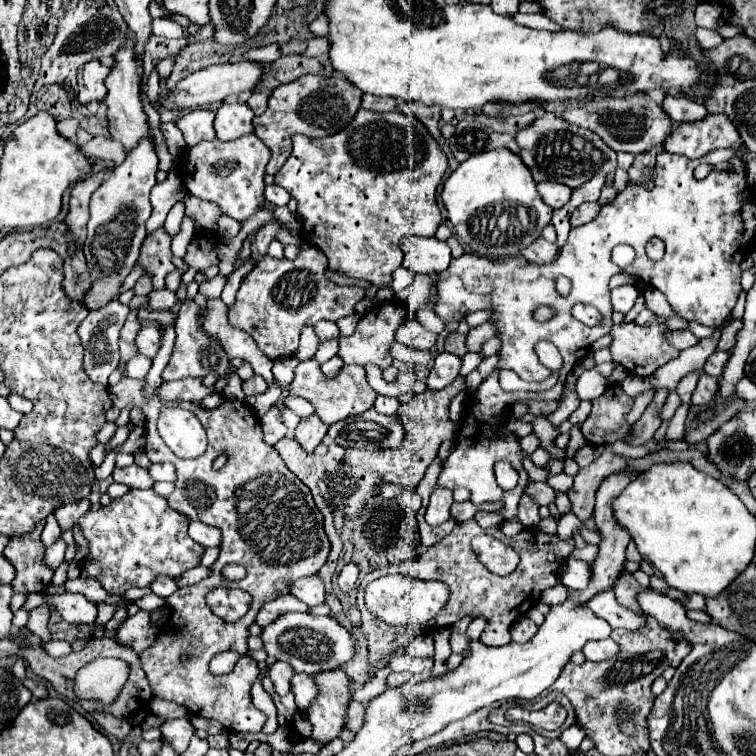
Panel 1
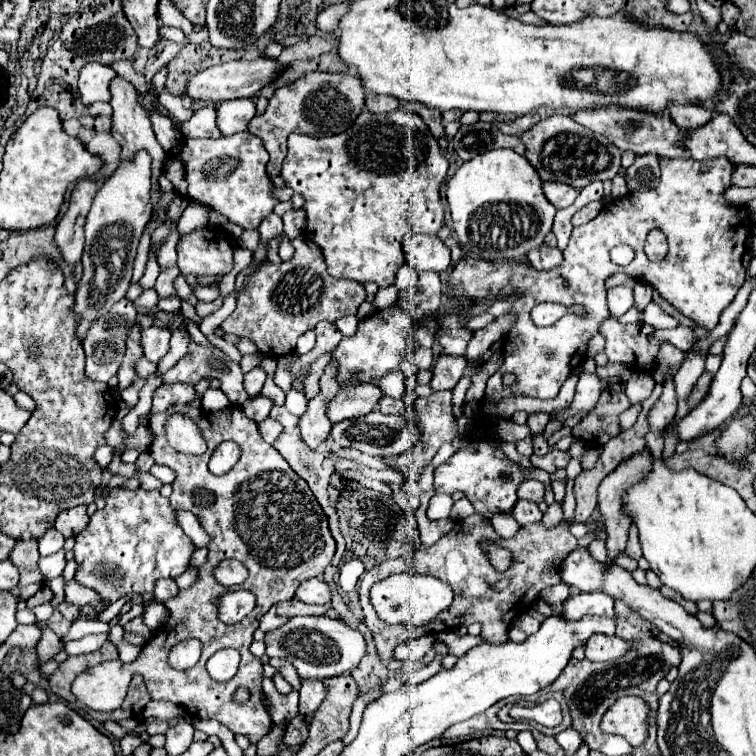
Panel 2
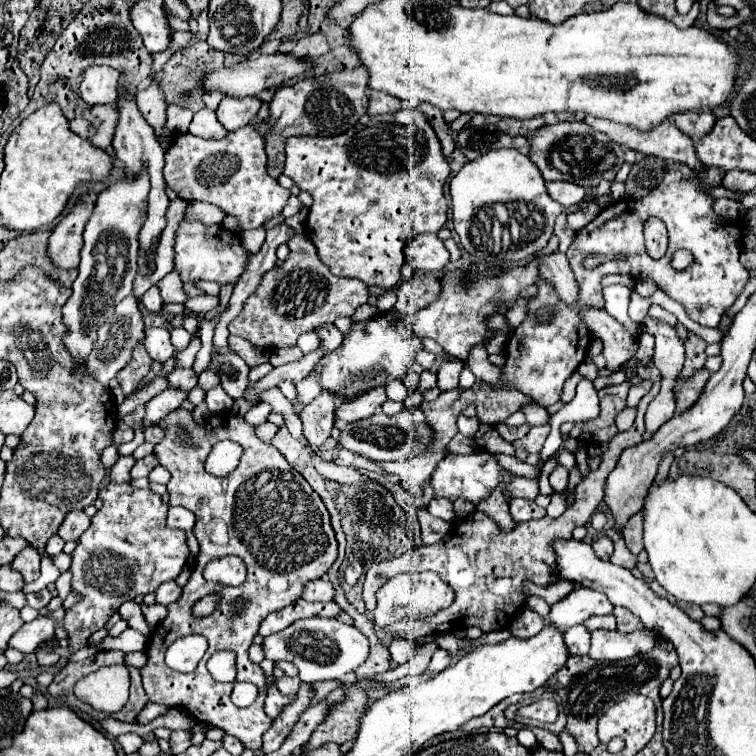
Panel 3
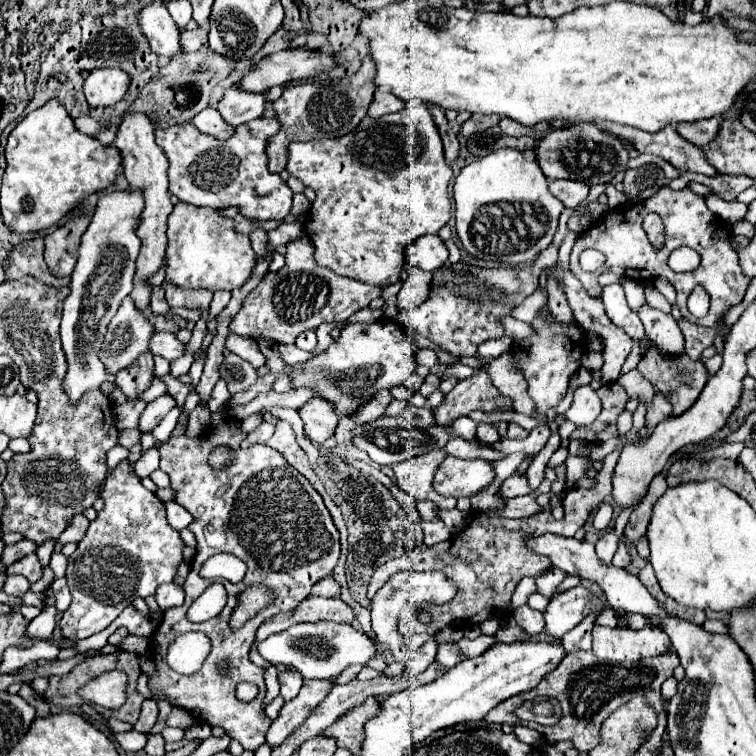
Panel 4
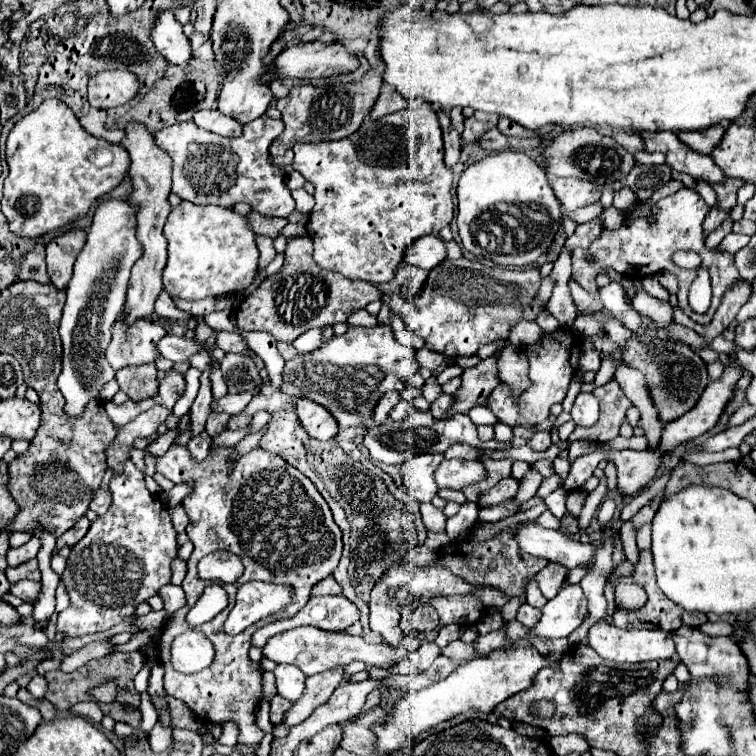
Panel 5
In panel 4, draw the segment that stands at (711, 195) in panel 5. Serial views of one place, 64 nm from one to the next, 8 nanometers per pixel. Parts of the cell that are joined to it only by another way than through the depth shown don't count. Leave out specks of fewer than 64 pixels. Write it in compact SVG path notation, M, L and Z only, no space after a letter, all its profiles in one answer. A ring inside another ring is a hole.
M716 194L708 196L708 198L706 198L706 204L708 204L708 208L710 208L716 216L720 216L722 222L728 222L728 224L736 224L736 222L744 220L744 214L746 214L746 208L748 208L746 204L740 204L738 200L726 202L726 200L722 200L722 198L716 196Z

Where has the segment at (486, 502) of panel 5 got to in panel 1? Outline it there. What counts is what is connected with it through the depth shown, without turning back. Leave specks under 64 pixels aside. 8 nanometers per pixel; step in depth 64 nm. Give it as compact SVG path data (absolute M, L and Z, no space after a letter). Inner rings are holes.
M530 482L524 492L528 496L532 496L540 506L550 506L556 500L554 490L548 484L544 484L544 482Z

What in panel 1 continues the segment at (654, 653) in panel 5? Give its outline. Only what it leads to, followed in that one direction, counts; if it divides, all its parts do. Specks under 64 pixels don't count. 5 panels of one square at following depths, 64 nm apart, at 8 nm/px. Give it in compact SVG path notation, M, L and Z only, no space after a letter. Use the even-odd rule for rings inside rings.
M612 638L594 640L594 642L588 642L582 652L584 652L586 660L606 660L606 658L612 658L618 652L616 646L618 644Z

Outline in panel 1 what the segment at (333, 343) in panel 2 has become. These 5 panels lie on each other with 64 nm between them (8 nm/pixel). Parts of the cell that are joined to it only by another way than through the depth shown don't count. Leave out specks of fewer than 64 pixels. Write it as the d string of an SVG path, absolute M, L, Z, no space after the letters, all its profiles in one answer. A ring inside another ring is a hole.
M324 320L324 322L318 322L314 328L316 328L316 334L320 336L320 340L330 340L330 338L338 338L340 336L336 322Z

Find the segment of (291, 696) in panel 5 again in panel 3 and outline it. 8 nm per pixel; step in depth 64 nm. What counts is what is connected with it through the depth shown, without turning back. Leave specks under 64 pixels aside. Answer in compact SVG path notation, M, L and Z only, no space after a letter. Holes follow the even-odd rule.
M288 676L276 678L276 688L278 688L282 694L296 694L298 684L300 684L298 676L296 676L296 678L288 678Z

